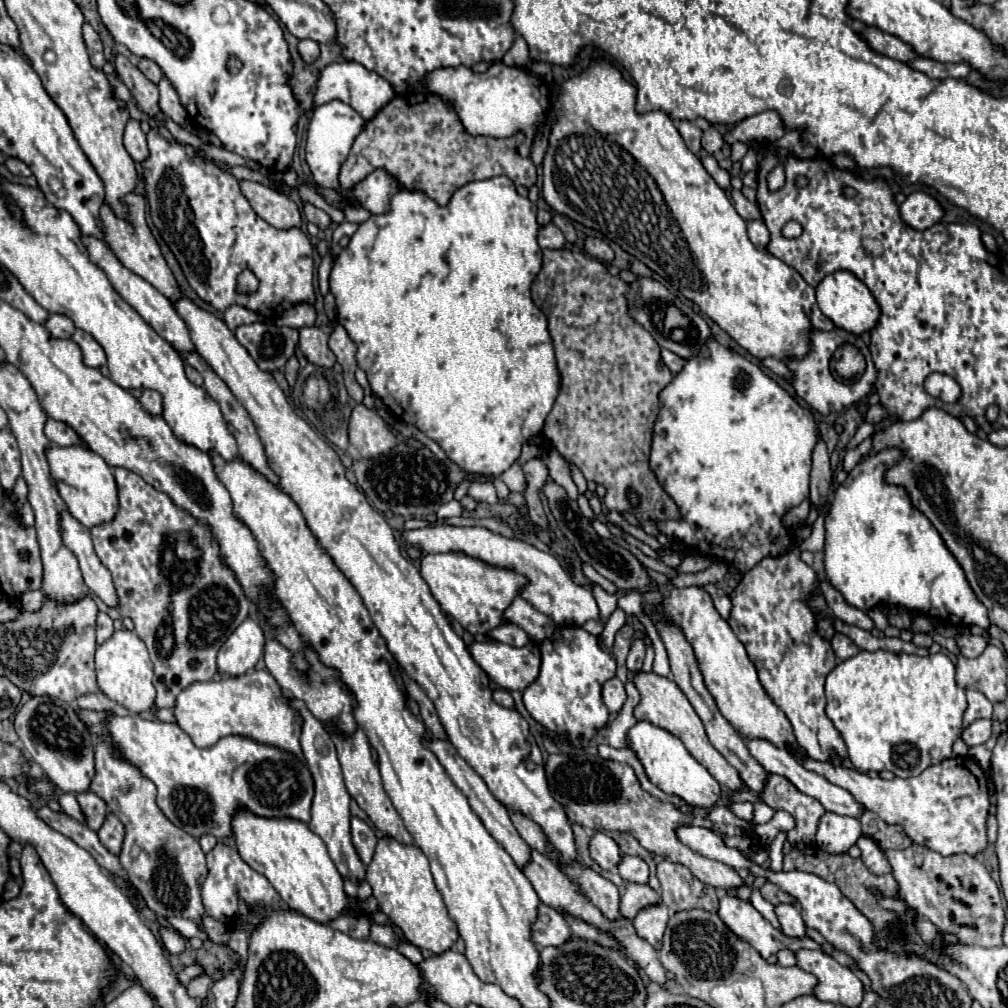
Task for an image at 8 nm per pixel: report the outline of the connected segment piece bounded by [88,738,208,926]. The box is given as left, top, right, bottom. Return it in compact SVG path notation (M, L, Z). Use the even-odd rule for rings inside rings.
M98 738L94 768L96 774L88 790L100 796L108 810L124 824L126 836L120 852L120 864L128 872L130 882L138 888L148 908L154 910L158 918L182 916L200 926L200 918L206 914L204 904L200 904L200 884L204 882L208 868L198 840L164 816L156 804L156 788L152 788L150 780L144 780L132 764L112 760L108 740Z

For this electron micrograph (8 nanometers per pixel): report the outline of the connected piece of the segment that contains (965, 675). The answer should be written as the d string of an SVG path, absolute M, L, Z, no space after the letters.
M988 644L978 658L958 658L956 682L964 688L964 680L976 680L970 688L980 690L990 702L1002 702L1006 698L1006 658L1000 648Z

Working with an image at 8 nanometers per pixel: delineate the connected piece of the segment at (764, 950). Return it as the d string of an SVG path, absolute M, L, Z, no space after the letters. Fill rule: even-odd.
M728 894L720 896L718 916L724 920L724 924L736 936L740 936L740 938L744 936L742 940L752 944L766 958L776 954L782 948L790 948L793 952L802 948L821 949L820 944L816 944L809 937L803 939L788 938L786 934L776 930L770 922L766 922L764 916L750 902L744 902L744 900L736 898L736 896L728 896Z

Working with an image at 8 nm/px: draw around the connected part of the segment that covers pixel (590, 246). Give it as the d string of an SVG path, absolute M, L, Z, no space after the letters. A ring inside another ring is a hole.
M588 236L586 242L584 242L584 250L586 250L590 256L594 256L594 258L598 258L598 260L602 260L602 262L612 262L612 258L614 258L612 248L610 248L606 242L602 242L600 238Z

